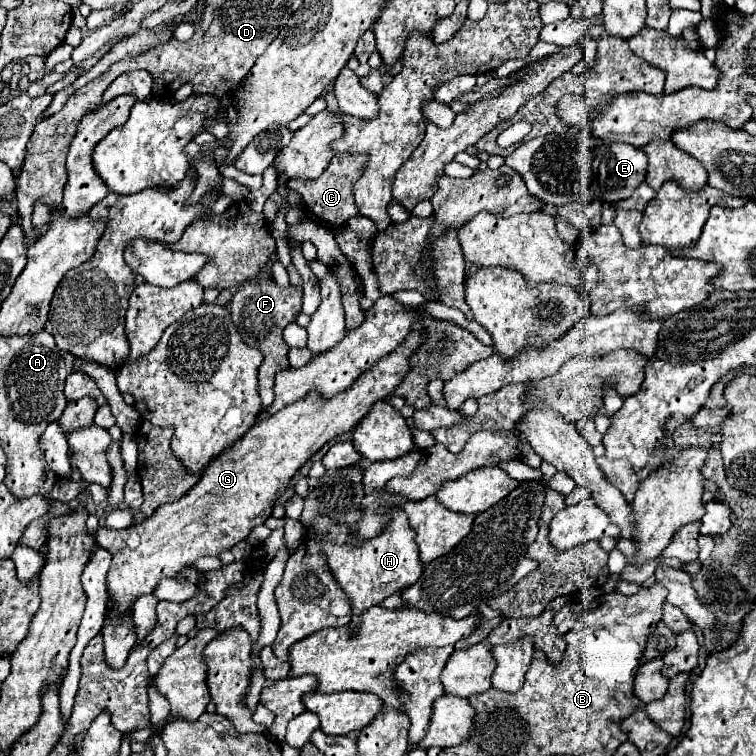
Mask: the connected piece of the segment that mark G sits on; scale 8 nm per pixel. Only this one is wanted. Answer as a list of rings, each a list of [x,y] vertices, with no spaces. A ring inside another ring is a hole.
[[[415,324],[415,332],[409,334],[405,344],[361,374],[353,388],[333,396],[331,400],[309,394],[307,398],[257,422],[253,430],[223,452],[221,458],[211,462],[197,486],[181,500],[159,506],[153,516],[125,530],[99,526],[97,542],[113,556],[113,564],[107,572],[107,602],[111,608],[107,608],[105,616],[129,616],[135,600],[143,594],[151,594],[163,578],[179,578],[183,568],[191,568],[191,562],[203,556],[221,556],[237,542],[245,540],[255,526],[263,524],[297,468],[325,442],[337,434],[353,430],[377,400],[387,398],[391,390],[395,390],[409,370],[409,354],[421,344],[421,330],[423,326]]]

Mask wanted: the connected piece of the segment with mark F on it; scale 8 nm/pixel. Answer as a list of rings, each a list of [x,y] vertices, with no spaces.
[[[265,278],[257,282],[247,282],[245,286],[241,286],[229,304],[233,324],[241,332],[243,340],[251,346],[257,346],[263,352],[265,360],[259,368],[259,390],[261,390],[263,406],[269,406],[273,402],[273,374],[289,366],[289,360],[287,360],[289,346],[283,340],[283,328],[289,322],[293,322],[301,312],[301,296],[303,296],[301,288],[289,286],[287,290],[281,290],[271,278]]]

